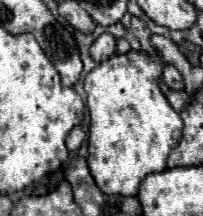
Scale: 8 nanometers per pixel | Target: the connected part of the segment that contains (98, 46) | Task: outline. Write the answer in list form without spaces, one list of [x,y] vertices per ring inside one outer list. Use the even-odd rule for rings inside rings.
[[[108,33],[100,35],[100,37],[92,43],[92,47],[90,47],[90,57],[92,57],[94,61],[98,61],[98,63],[106,61],[106,59],[112,57],[114,53],[116,53],[116,39],[114,39],[112,35],[108,35]]]

